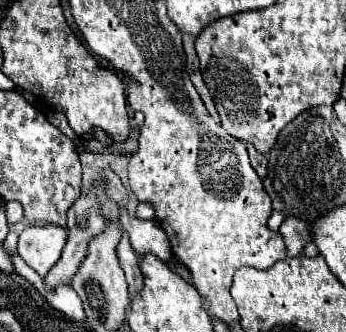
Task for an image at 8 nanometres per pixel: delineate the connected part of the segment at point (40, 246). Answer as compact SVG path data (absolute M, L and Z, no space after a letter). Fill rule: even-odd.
M57 225L27 227L19 235L19 255L39 275L47 275L49 269L59 261L67 241L67 231Z

